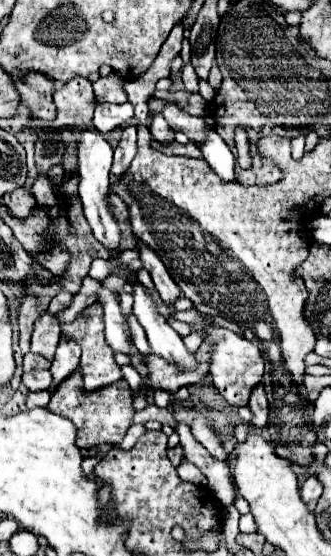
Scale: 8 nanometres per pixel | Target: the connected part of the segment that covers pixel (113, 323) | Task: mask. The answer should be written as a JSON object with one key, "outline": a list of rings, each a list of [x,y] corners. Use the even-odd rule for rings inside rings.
{"outline":[[[109,289],[99,291],[99,301],[105,309],[105,337],[113,351],[131,355],[131,331],[127,325],[127,319],[119,307],[121,299]]]}

